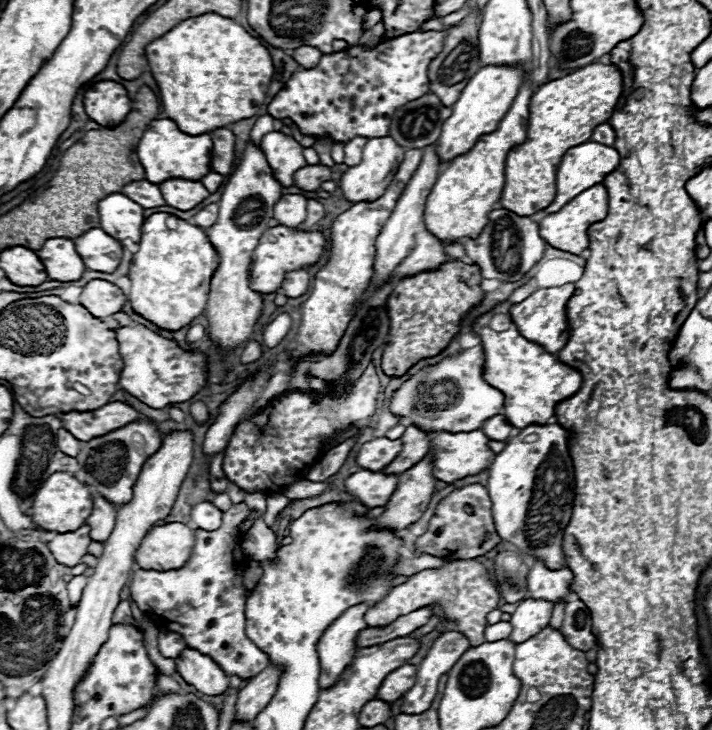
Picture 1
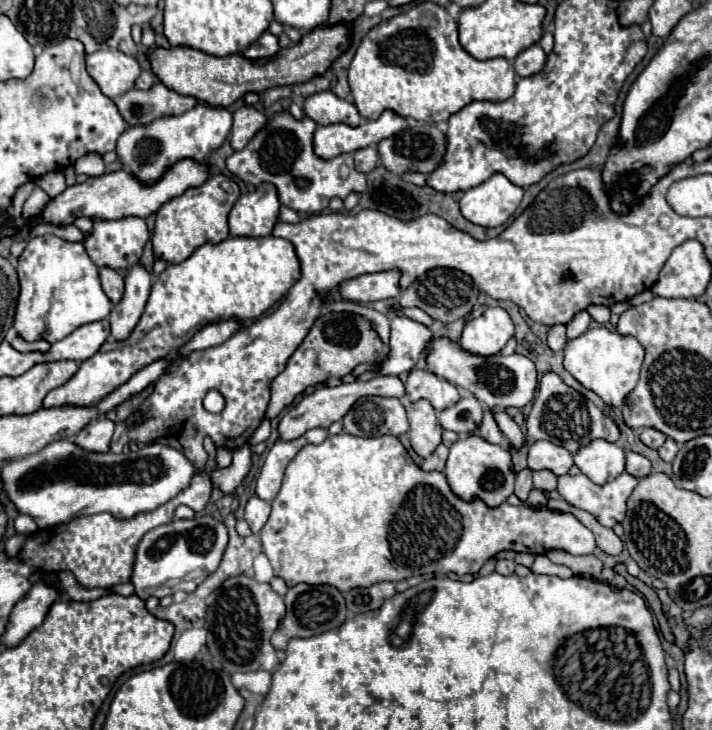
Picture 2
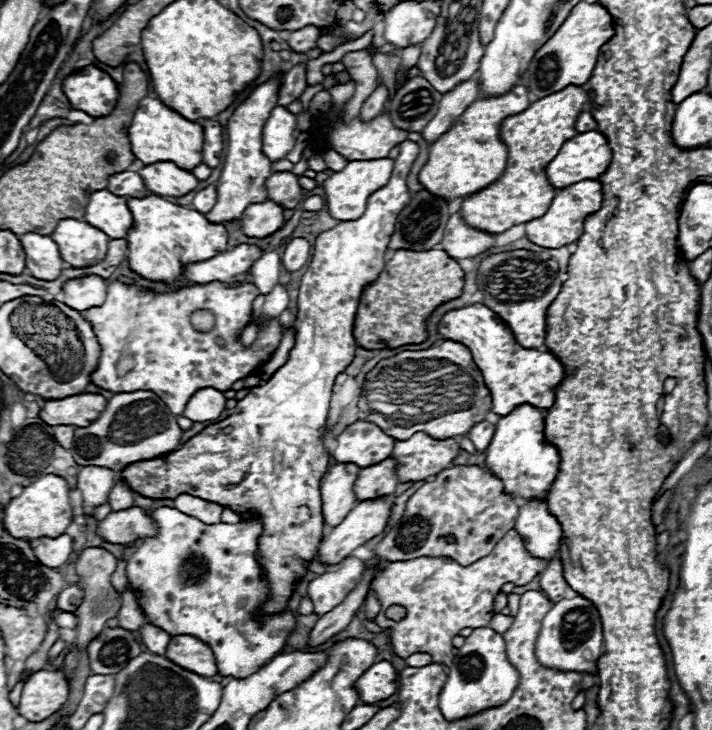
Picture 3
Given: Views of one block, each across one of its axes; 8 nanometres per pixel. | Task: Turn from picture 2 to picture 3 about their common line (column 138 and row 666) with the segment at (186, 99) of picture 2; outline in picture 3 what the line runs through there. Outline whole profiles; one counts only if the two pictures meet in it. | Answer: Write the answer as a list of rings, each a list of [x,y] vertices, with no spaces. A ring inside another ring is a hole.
[[[104,628],[88,648],[90,670],[94,674],[116,674],[140,652],[142,646],[130,630]]]

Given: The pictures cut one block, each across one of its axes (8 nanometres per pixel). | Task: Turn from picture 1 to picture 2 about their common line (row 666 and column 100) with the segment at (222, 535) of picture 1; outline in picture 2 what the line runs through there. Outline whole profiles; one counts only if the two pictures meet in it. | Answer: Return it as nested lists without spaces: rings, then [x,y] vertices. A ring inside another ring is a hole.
[[[142,218],[110,220],[110,224],[98,224],[94,220],[94,232],[86,236],[84,248],[96,266],[126,270],[130,264],[140,262],[148,240],[150,232]]]

